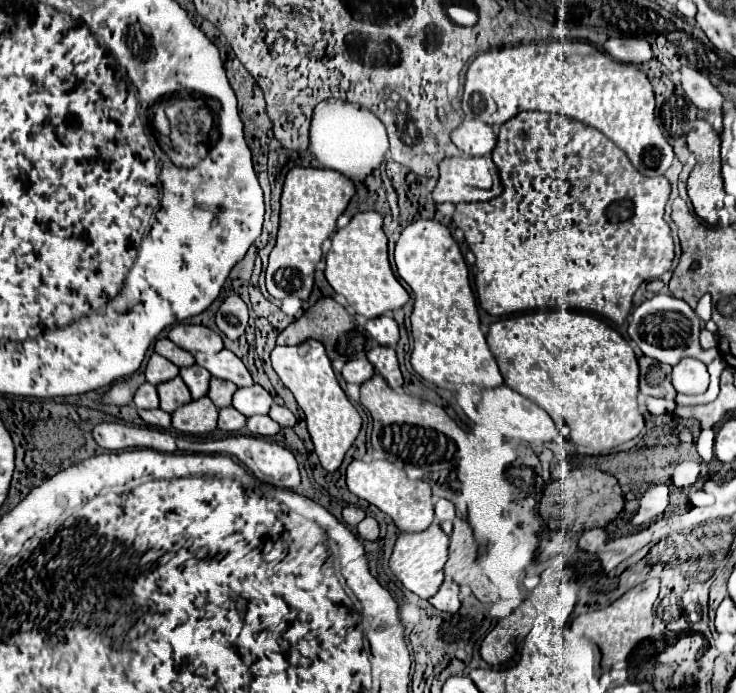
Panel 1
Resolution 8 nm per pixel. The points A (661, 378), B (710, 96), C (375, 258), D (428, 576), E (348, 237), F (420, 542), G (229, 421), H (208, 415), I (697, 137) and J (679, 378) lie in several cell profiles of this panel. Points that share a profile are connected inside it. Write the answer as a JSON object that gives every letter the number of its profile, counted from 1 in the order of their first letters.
{"A":1,"B":2,"C":3,"D":4,"E":3,"F":4,"G":5,"H":6,"I":7,"J":8}

